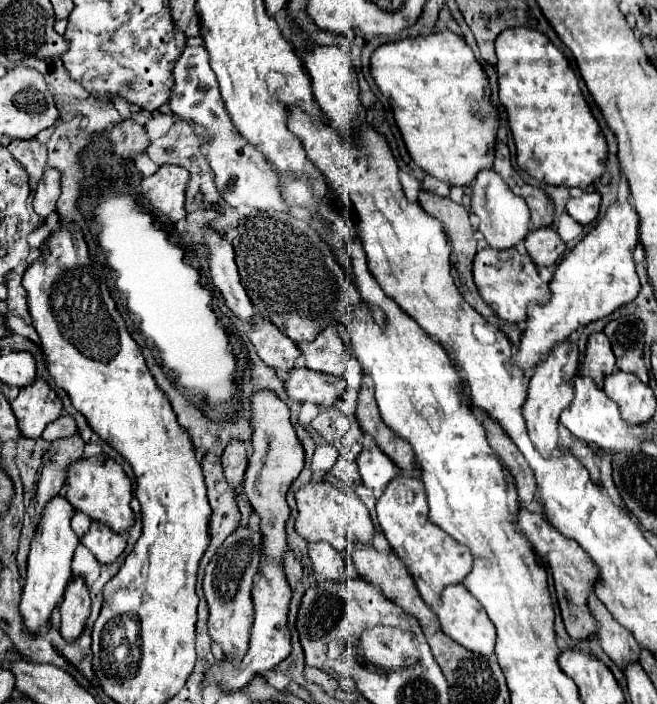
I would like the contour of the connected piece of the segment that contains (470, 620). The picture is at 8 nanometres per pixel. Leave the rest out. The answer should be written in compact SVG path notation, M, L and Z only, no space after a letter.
M454 584L448 586L442 594L442 606L438 608L438 618L442 624L442 630L460 646L464 646L470 652L490 656L494 652L494 640L496 640L496 630L492 620L488 618L486 610L482 604L464 588L464 584Z

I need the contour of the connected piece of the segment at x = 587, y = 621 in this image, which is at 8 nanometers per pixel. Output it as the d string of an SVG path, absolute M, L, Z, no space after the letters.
M520 510L518 514L518 526L526 534L526 538L532 542L534 552L548 562L550 570L554 572L554 588L558 606L562 612L562 620L566 624L566 632L576 642L586 642L596 636L598 624L594 622L594 616L590 614L590 608L586 606L586 598L594 592L594 582L598 582L598 570L594 570L594 562L590 562L590 556L578 546L578 542L562 536L554 526L548 524L546 516L542 512L528 512Z

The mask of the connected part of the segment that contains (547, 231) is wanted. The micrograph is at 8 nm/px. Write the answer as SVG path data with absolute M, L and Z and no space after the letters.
M538 228L538 230L532 230L528 236L526 236L526 242L524 242L530 258L534 258L534 264L536 266L552 266L556 264L556 260L564 254L566 250L566 244L564 240L556 234L554 228Z

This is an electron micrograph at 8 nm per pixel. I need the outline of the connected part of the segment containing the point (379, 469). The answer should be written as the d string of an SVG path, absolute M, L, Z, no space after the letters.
M364 446L362 454L358 456L358 470L362 476L362 484L370 488L376 496L384 492L388 482L400 474L400 470L378 450L378 446Z

